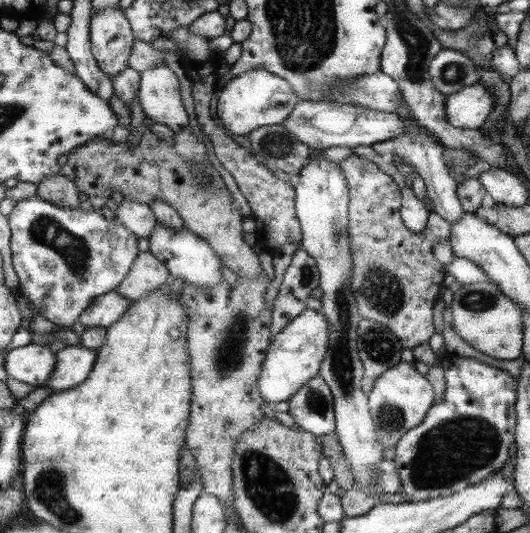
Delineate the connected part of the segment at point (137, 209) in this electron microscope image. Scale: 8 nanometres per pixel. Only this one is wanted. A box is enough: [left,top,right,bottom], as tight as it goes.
[113,198,158,238]

